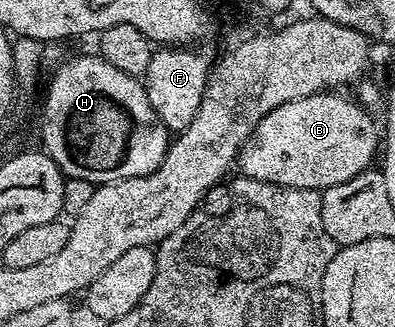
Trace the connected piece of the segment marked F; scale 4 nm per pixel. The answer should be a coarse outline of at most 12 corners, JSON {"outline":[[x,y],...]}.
{"outline":[[159,47],[145,74],[168,131],[189,127],[212,58]]}

